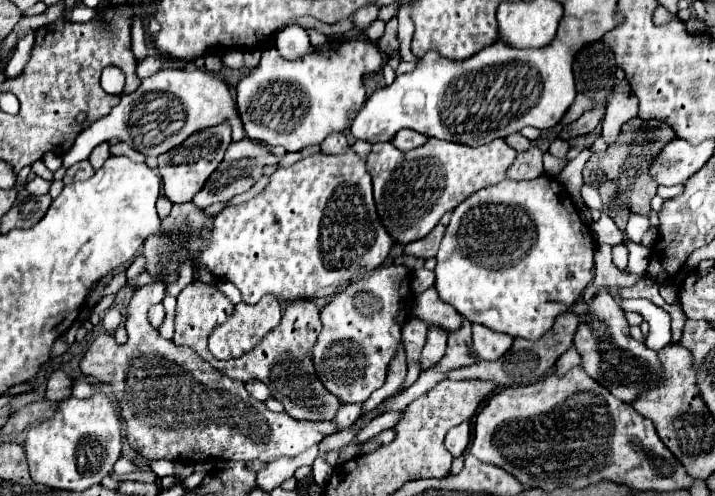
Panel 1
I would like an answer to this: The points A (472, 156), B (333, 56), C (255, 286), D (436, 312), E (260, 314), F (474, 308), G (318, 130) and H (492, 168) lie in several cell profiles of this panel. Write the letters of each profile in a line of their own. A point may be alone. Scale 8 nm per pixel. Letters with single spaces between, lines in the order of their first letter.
A H
B G
C
D
E
F

